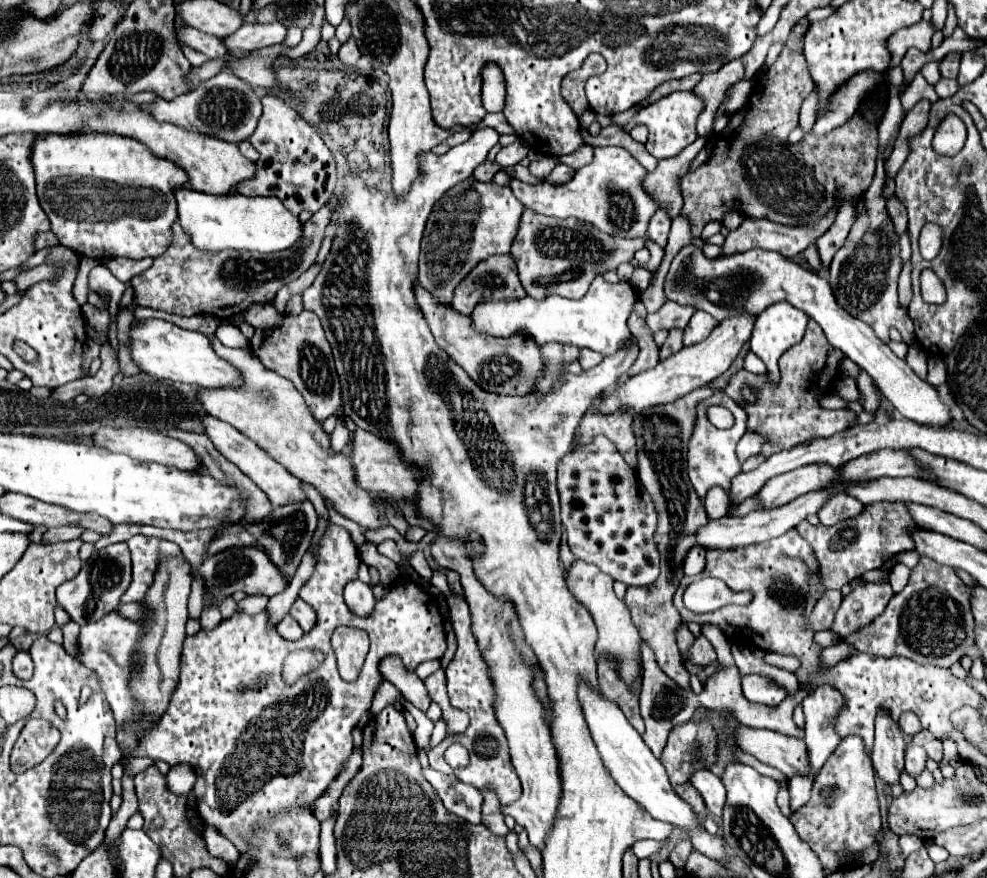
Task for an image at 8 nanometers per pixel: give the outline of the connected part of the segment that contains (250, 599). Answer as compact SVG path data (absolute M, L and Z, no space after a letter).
M247 596L245 600L239 602L239 610L245 614L259 614L265 610L269 598L267 596Z

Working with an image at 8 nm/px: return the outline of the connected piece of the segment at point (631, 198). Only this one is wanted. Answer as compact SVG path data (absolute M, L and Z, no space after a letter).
M603 146L595 148L591 164L579 168L567 184L551 186L547 182L541 182L531 186L513 178L509 186L519 202L539 214L555 218L575 216L577 220L589 222L605 234L635 238L645 236L649 220L657 212L657 204L641 186L645 174L645 168L625 148Z

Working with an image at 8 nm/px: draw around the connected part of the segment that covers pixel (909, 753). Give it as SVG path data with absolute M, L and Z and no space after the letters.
M909 744L905 748L905 770L915 778L923 768L925 768L925 762L927 762L927 754L925 754L925 748L923 746L913 746Z

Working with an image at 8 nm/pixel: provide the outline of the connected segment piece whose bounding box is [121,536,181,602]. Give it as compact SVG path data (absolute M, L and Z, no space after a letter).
M133 536L127 540L133 558L133 582L129 590L123 594L121 602L135 602L141 600L151 586L157 562L161 556L179 556L181 548L173 542L161 538L147 538L147 536Z

